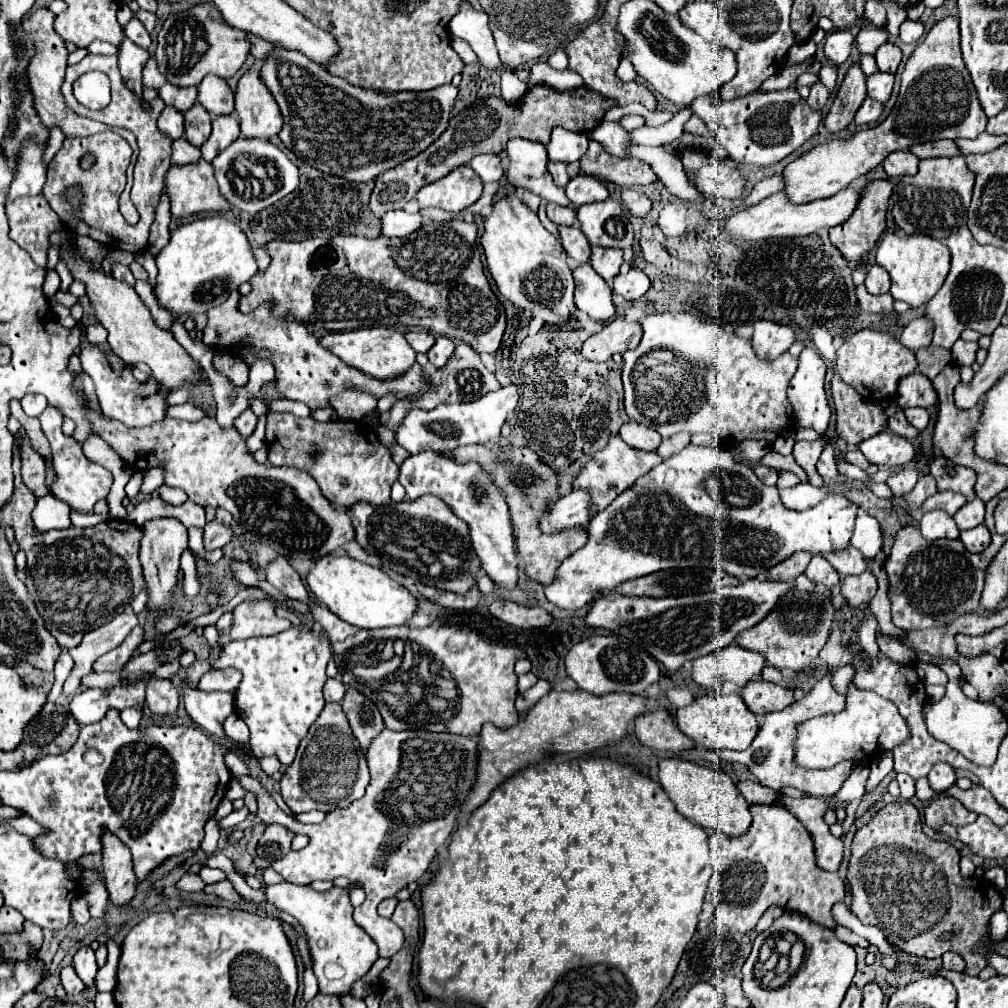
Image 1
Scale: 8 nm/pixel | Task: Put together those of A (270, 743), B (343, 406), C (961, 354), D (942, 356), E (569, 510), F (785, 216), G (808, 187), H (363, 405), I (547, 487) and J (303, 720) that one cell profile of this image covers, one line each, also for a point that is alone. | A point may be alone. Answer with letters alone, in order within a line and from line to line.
A J
B H
C
D
E
F
G
I

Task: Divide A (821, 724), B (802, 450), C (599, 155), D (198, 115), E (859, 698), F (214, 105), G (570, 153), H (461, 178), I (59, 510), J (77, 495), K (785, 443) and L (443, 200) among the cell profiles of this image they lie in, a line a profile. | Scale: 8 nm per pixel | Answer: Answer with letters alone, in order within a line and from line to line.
A E
B
C
D
F
G
H L
I
J
K

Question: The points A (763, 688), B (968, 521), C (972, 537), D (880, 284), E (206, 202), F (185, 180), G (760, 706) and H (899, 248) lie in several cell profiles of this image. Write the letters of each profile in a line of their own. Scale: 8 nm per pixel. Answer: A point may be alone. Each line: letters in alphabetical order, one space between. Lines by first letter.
A G
B
C
D
E F
H

